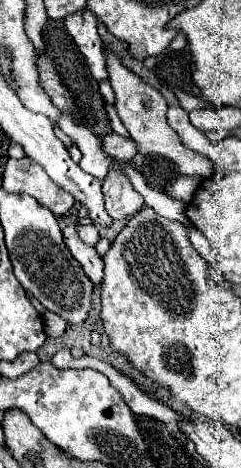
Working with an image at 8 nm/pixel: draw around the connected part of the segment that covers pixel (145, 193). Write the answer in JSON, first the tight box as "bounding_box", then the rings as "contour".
{"bounding_box":[125,164,191,226],"contour":[[[127,164],[127,168],[125,168],[125,172],[127,172],[127,176],[131,178],[131,184],[133,184],[133,188],[145,198],[145,204],[149,206],[149,208],[153,208],[155,212],[159,212],[161,216],[167,216],[167,218],[171,218],[171,220],[179,220],[179,222],[183,222],[185,226],[191,226],[191,222],[189,222],[189,218],[185,216],[185,202],[183,200],[177,200],[177,198],[171,198],[171,196],[167,196],[167,194],[163,194],[163,192],[155,192],[153,188],[149,188],[145,182],[143,182],[143,178]]]}

